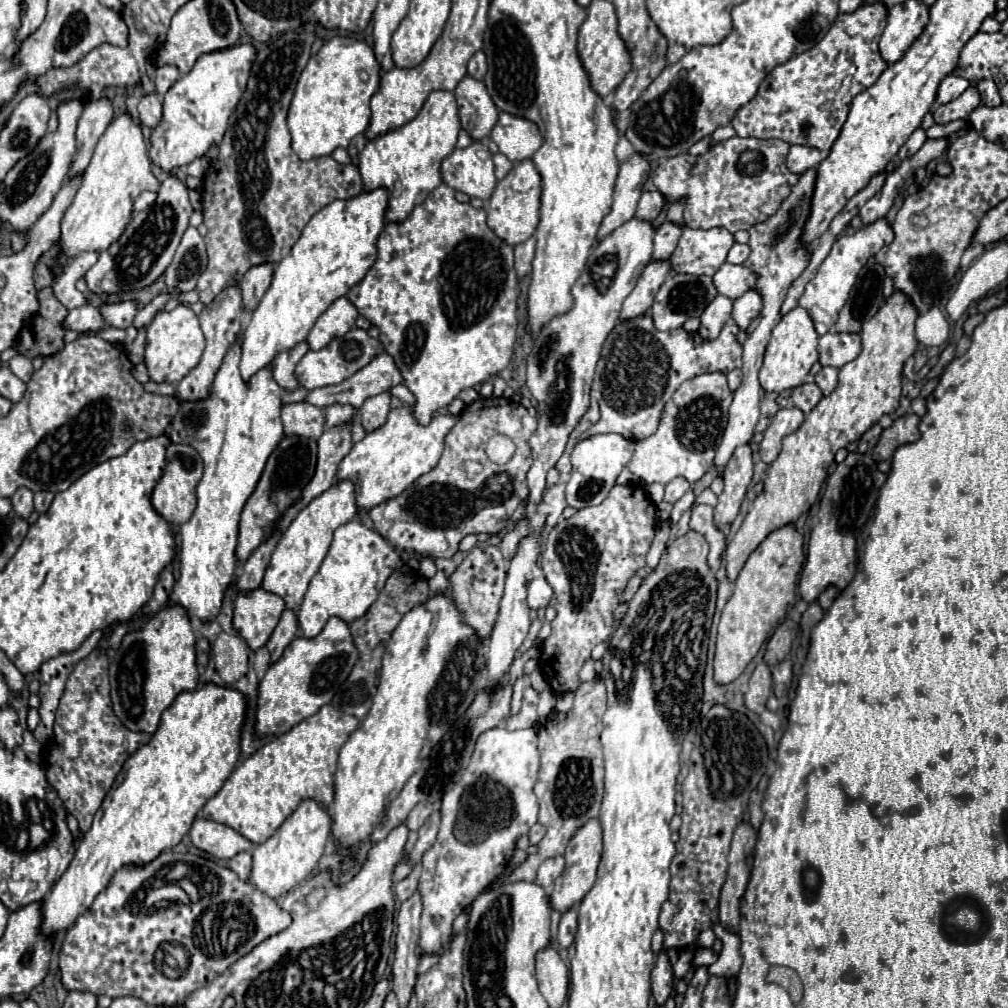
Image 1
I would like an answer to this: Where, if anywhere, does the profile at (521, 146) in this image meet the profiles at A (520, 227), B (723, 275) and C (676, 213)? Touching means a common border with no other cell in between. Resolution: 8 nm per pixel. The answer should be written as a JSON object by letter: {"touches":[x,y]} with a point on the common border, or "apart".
{"A":{"touches":[523,160]},"B":"apart","C":"apart"}

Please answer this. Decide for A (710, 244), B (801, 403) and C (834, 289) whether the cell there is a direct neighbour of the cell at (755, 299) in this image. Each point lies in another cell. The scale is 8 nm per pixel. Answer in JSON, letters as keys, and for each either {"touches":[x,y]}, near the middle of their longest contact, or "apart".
{"A":"apart","B":"apart","C":"apart"}

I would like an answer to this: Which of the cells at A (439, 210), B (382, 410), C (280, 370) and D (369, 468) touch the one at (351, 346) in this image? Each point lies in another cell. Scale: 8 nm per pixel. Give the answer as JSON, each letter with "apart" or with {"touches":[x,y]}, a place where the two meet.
{"A":{"touches":[381,343]},"B":"apart","C":{"touches":[296,367]},"D":"apart"}

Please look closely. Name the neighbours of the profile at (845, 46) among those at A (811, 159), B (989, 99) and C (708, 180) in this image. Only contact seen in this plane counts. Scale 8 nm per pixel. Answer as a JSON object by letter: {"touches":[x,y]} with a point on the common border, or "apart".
{"A":{"touches":[809,146]},"B":"apart","C":{"touches":[764,139]}}

